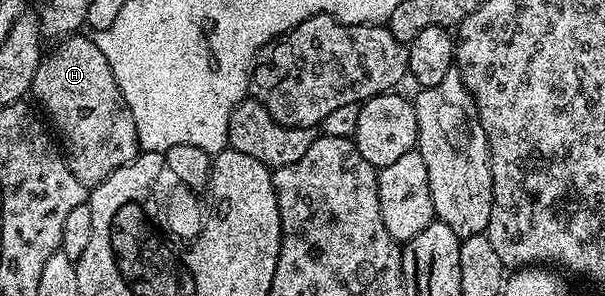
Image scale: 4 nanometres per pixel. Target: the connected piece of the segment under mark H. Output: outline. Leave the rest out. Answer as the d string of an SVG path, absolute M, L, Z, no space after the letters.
M82 35L65 37L55 52L47 51L41 57L32 96L42 103L41 111L48 120L50 115L49 123L58 127L66 164L76 174L76 182L89 190L104 182L117 168L133 162L140 155L140 149L136 122L117 80L110 73L108 58L104 58L97 39L90 37L89 40Z

